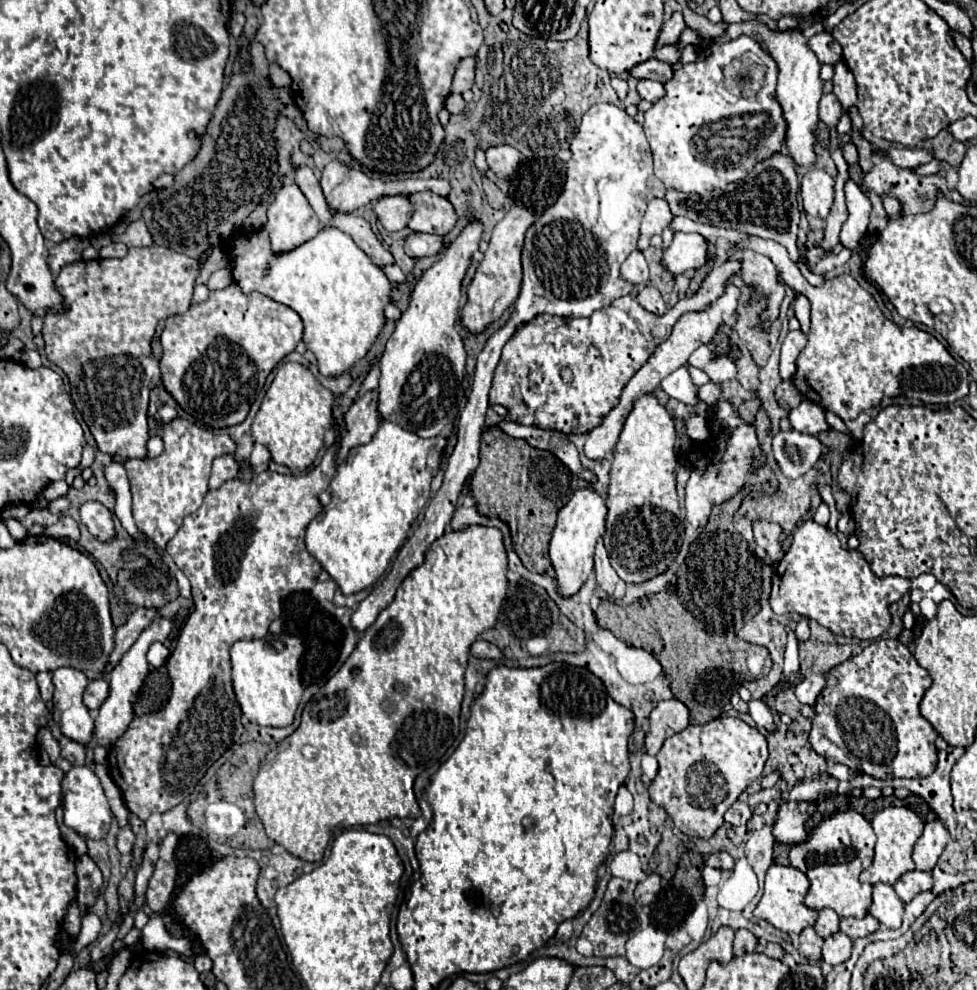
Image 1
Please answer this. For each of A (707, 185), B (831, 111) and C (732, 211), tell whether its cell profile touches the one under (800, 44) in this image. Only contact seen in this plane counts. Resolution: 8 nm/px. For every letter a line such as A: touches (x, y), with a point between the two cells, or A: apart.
A: touches (776, 75)
B: touches (818, 110)
C: touches (790, 156)

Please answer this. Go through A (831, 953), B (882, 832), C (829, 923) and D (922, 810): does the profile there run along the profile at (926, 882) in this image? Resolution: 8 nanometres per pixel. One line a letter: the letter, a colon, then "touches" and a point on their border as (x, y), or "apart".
A: apart
B: touches (903, 874)
C: apart
D: apart

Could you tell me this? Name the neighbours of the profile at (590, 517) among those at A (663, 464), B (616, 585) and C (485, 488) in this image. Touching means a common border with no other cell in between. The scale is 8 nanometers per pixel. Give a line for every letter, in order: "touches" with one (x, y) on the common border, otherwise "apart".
A: touches (606, 516)
B: touches (594, 554)
C: touches (553, 530)

